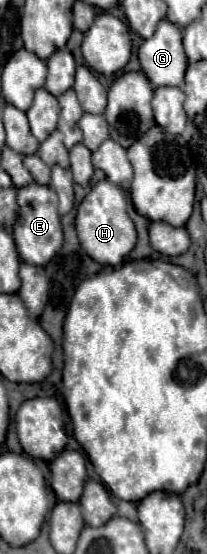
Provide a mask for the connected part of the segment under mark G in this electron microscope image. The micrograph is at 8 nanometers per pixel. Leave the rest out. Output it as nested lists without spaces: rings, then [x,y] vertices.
[[[160,20],[154,36],[142,42],[138,60],[154,88],[180,86],[188,66],[180,28],[168,20]]]

